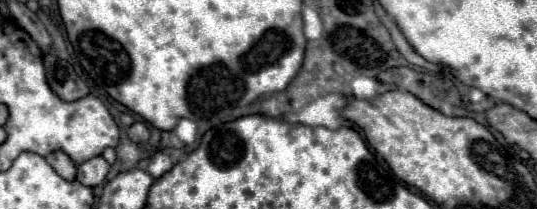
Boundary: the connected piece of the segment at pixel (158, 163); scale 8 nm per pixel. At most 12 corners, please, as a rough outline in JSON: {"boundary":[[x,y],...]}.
{"boundary":[[155,152],[149,160],[153,178],[161,178],[171,166],[171,158]]}

